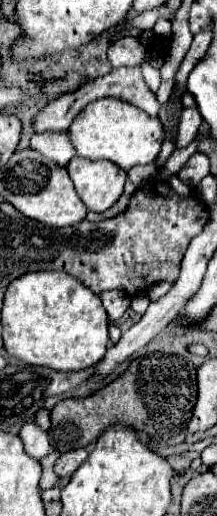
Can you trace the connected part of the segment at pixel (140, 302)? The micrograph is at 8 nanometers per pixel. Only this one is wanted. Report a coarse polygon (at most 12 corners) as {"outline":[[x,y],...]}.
{"outline":[[145,291],[131,297],[131,309],[143,315],[149,307]]}

